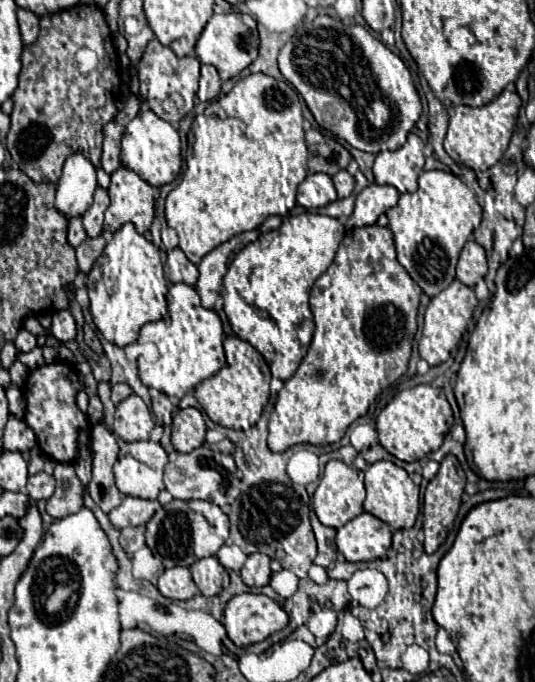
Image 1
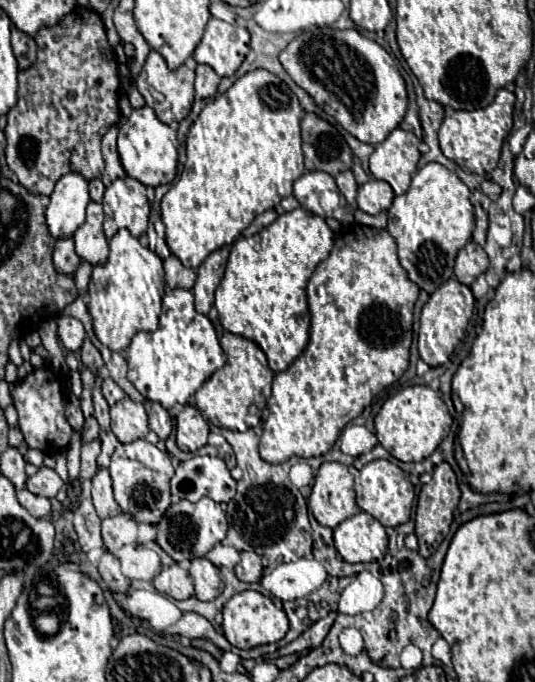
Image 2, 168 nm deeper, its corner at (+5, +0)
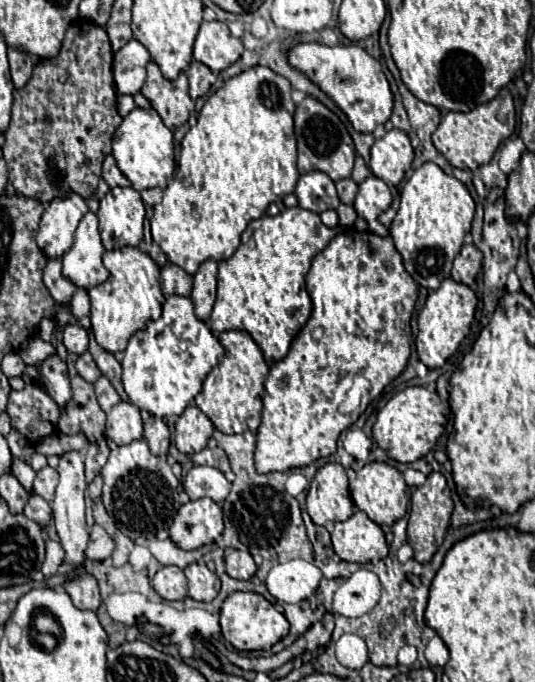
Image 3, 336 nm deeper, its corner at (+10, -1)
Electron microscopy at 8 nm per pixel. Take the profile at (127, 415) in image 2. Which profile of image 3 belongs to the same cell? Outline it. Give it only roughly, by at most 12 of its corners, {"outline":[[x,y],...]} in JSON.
{"outline":[[120,402],[108,412],[106,436],[118,446],[144,436],[140,410]]}

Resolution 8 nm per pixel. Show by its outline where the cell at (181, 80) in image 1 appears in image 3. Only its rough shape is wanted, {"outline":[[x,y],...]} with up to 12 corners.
{"outline":[[154,62],[142,94],[170,130],[194,112],[186,76],[174,82]]}

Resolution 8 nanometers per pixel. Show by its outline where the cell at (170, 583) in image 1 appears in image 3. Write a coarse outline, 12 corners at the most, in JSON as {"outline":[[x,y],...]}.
{"outline":[[178,566],[160,568],[152,586],[164,600],[188,594]]}

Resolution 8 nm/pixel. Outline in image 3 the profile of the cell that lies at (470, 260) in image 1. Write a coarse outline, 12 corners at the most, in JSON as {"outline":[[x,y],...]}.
{"outline":[[464,244],[452,280],[470,286],[482,268],[482,252]]}

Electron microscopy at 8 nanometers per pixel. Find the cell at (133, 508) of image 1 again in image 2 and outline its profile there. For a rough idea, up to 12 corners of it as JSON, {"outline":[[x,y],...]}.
{"outline":[[129,513],[103,519],[101,535],[111,553],[137,539]]}

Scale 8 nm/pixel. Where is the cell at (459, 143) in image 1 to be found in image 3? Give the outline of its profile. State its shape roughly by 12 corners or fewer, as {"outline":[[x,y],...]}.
{"outline":[[512,94],[448,112],[432,142],[456,168],[488,164],[516,126]]}

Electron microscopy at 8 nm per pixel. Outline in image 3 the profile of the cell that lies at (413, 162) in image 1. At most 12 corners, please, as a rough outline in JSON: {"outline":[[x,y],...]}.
{"outline":[[408,134],[374,142],[372,174],[394,190],[414,160]]}

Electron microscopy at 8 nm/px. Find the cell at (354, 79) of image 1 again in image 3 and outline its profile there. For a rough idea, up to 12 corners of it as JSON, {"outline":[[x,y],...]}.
{"outline":[[296,44],[288,62],[358,132],[392,114],[380,64],[360,46]]}

